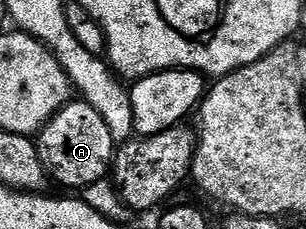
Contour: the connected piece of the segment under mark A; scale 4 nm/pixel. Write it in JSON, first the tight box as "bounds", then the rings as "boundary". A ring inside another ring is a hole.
{"bounds":[36,99,116,191],"boundary":[[[83,99],[71,100],[69,105],[63,106],[61,110],[36,134],[38,154],[42,160],[47,174],[54,177],[62,185],[67,185],[67,190],[82,191],[87,185],[94,184],[105,178],[111,172],[112,162],[116,152],[116,144],[112,139],[112,131],[104,123],[104,119]]]}

